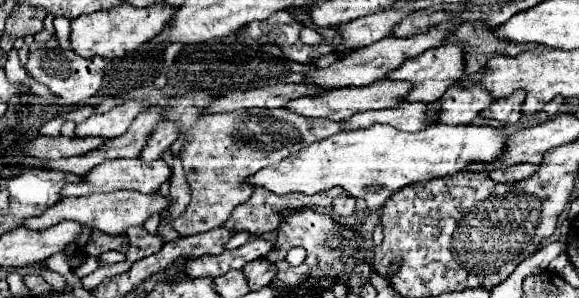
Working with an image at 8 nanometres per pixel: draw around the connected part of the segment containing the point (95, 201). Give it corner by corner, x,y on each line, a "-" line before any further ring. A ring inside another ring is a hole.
115,191
115,193
105,193
105,195
89,195
89,197
65,197
61,199
55,207
49,207
43,215
35,219
27,219
23,227
29,229
47,229
55,223
61,223
65,219
77,221
81,225
89,225
93,229
99,229
109,235
121,235
127,231
127,227
137,227
143,225
151,215
161,215
165,209
169,209
171,197
165,197
163,193
157,195
143,195
141,191

